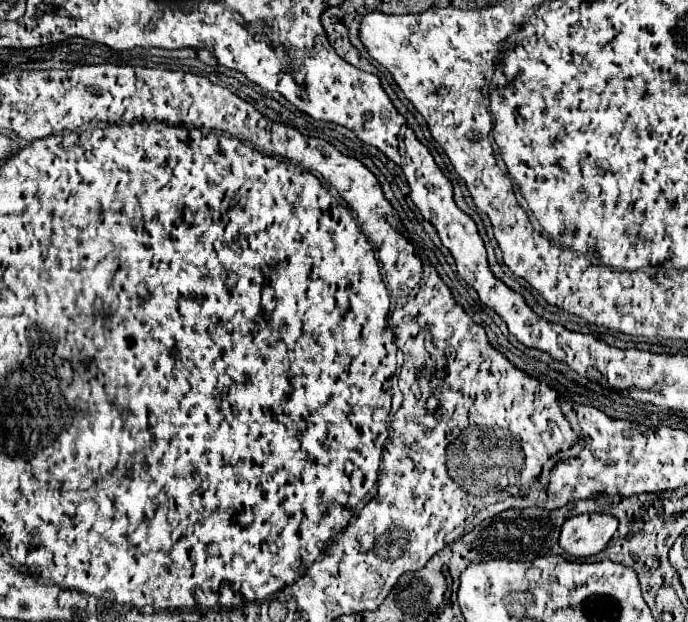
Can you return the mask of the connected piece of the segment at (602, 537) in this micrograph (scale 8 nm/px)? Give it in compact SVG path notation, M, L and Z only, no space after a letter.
M585 513L563 523L559 545L573 557L601 553L617 531L617 519L609 513Z

